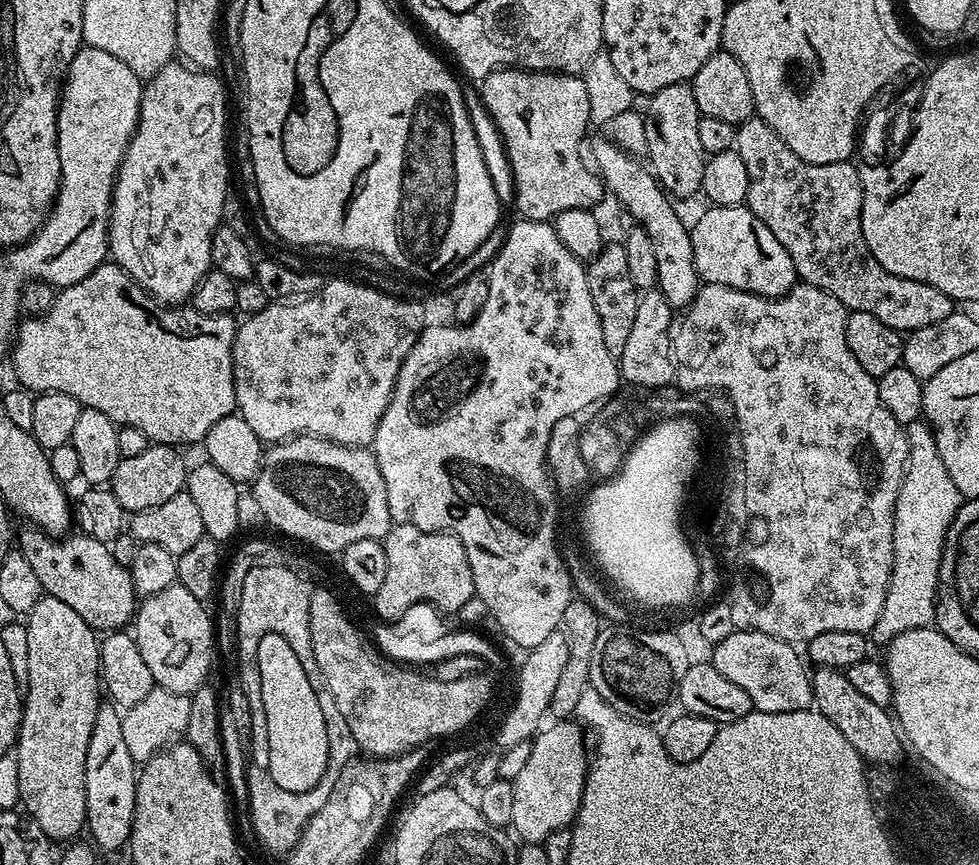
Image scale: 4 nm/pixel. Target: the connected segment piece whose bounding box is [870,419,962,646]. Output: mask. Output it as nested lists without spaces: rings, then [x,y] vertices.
[[[923,419],[906,425],[908,434],[908,466],[892,515],[892,577],[888,583],[882,614],[870,631],[874,645],[887,645],[898,634],[915,628],[929,627],[936,618],[936,589],[940,586],[940,559],[948,527],[962,503],[958,486],[950,482],[950,474],[936,453],[932,429]]]

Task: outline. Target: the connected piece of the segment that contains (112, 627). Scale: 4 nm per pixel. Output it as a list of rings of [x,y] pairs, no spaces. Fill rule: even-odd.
[[[24,526],[20,532],[18,551],[34,570],[43,591],[49,596],[66,602],[75,610],[82,622],[89,624],[100,634],[124,630],[133,623],[138,607],[132,573],[120,565],[118,557],[109,545],[83,534],[50,538],[48,533],[35,526]]]

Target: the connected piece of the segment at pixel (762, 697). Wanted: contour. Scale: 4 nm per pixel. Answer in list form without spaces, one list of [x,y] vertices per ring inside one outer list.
[[[752,630],[733,631],[720,642],[713,653],[711,663],[720,674],[742,687],[749,695],[752,707],[762,713],[792,713],[807,711],[813,705],[812,681],[808,670],[805,670],[803,657],[798,656],[797,650],[791,643],[770,637]]]

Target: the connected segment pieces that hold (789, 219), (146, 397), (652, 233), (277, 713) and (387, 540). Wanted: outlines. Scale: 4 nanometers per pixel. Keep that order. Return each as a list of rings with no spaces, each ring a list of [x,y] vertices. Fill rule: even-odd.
[[[762,119],[743,120],[736,129],[734,150],[738,158],[746,165],[746,175],[750,178],[746,206],[770,229],[770,234],[786,246],[786,254],[794,262],[797,277],[803,283],[814,286],[818,290],[826,290],[826,294],[834,294],[838,302],[842,302],[849,312],[865,312],[874,314],[878,322],[890,326],[895,332],[909,334],[921,330],[924,326],[932,326],[949,317],[954,311],[954,301],[942,290],[934,290],[934,286],[914,282],[910,278],[902,278],[898,274],[890,274],[870,254],[870,246],[866,246],[866,238],[862,234],[862,178],[860,168],[852,162],[830,162],[829,164],[808,164]]]
[[[105,262],[99,264],[93,272],[86,274],[82,282],[74,282],[69,288],[57,291],[50,310],[46,310],[39,316],[25,319],[15,329],[14,343],[10,348],[10,361],[16,371],[19,387],[33,393],[61,392],[78,398],[80,405],[94,410],[102,410],[114,421],[117,426],[137,428],[146,434],[149,441],[169,446],[181,446],[180,444],[199,445],[204,436],[222,418],[233,415],[236,412],[236,395],[234,394],[234,378],[232,377],[232,347],[236,337],[237,321],[232,321],[231,315],[207,316],[197,312],[191,306],[184,306],[177,310],[175,307],[161,307],[143,288],[139,288],[117,264]]]
[[[600,138],[600,141],[593,146],[590,160],[605,189],[611,195],[612,192],[616,195],[615,203],[624,212],[628,211],[644,227],[643,235],[654,246],[654,258],[658,258],[658,278],[655,287],[664,295],[673,310],[683,310],[691,306],[696,297],[696,291],[702,287],[700,275],[696,273],[694,266],[692,233],[689,225],[687,223],[684,225],[680,221],[680,216],[672,205],[675,203],[660,187],[660,181],[643,163],[638,164],[637,159],[617,148],[607,138]]]
[[[270,634],[258,642],[258,670],[262,682],[262,704],[269,731],[267,772],[283,790],[302,792],[318,786],[328,768],[324,706],[318,690],[310,686],[308,672],[298,654],[284,638]]]
[[[393,523],[382,543],[386,550],[386,579],[374,597],[381,621],[396,621],[404,611],[417,606],[431,606],[444,614],[456,614],[476,596],[470,562],[459,536],[418,530],[413,524]]]

